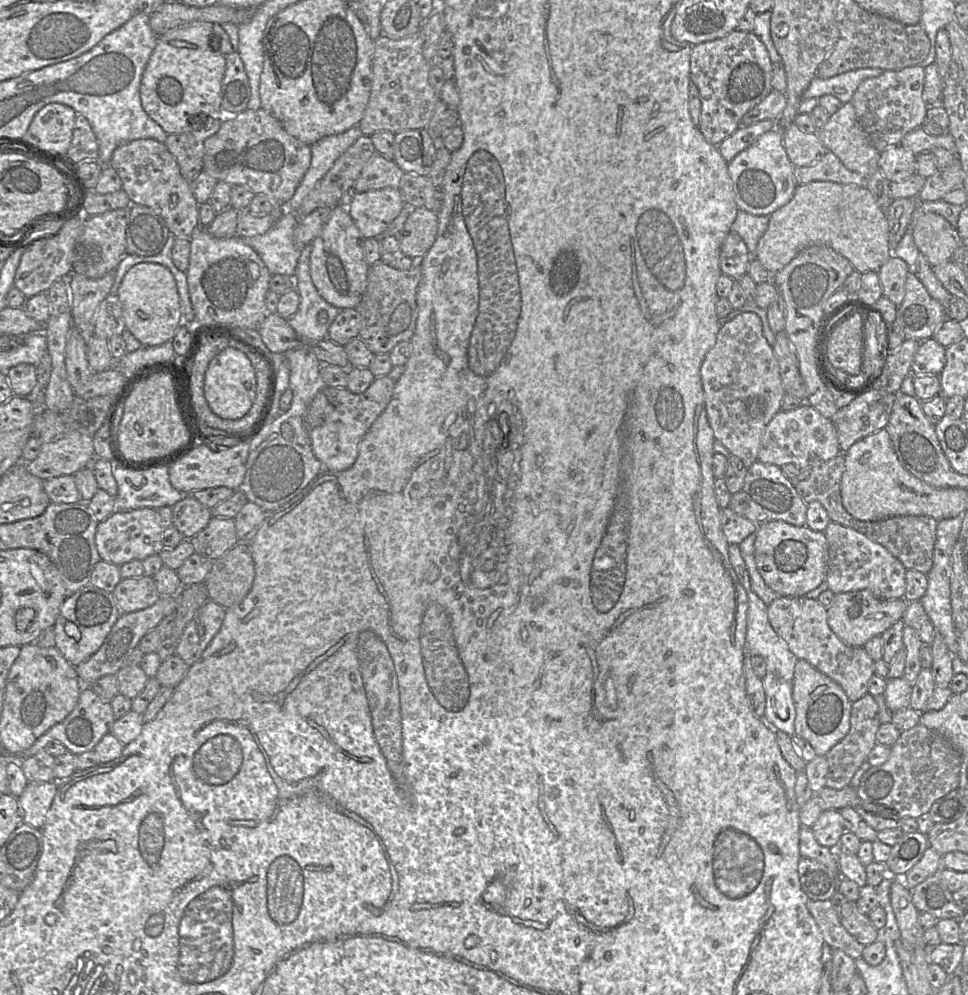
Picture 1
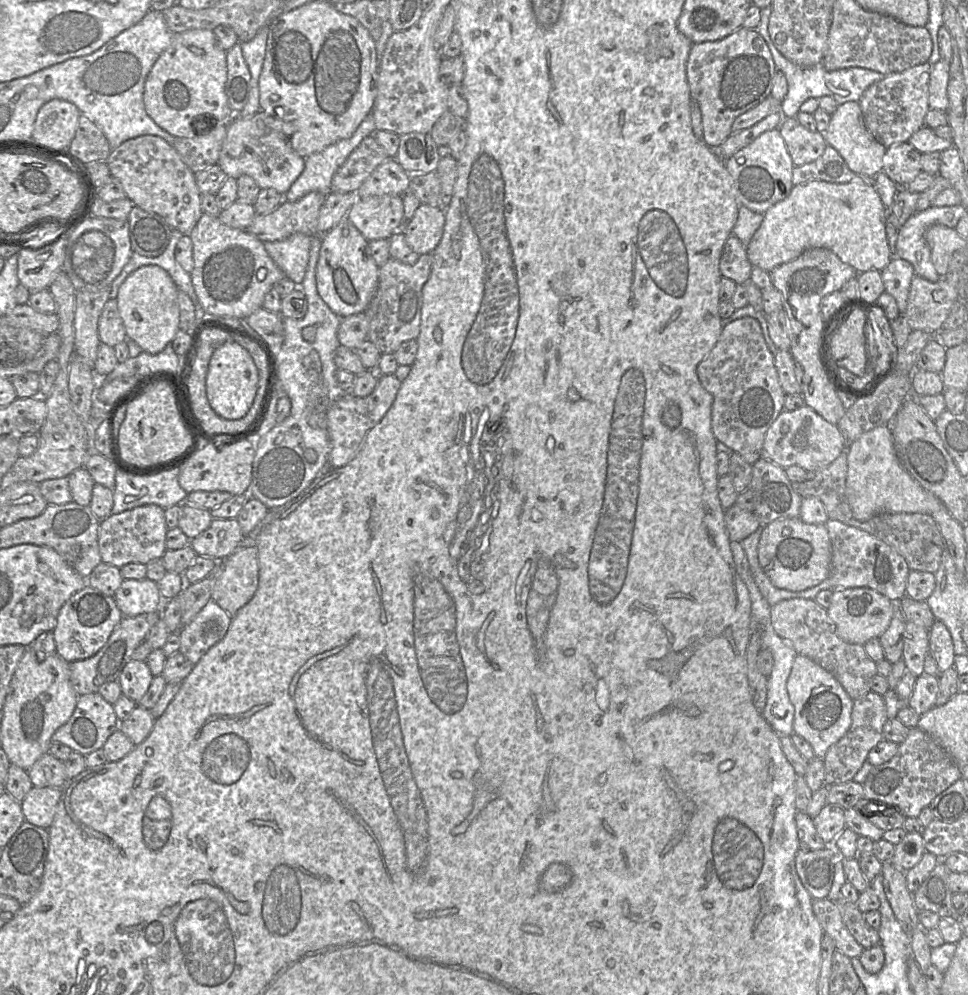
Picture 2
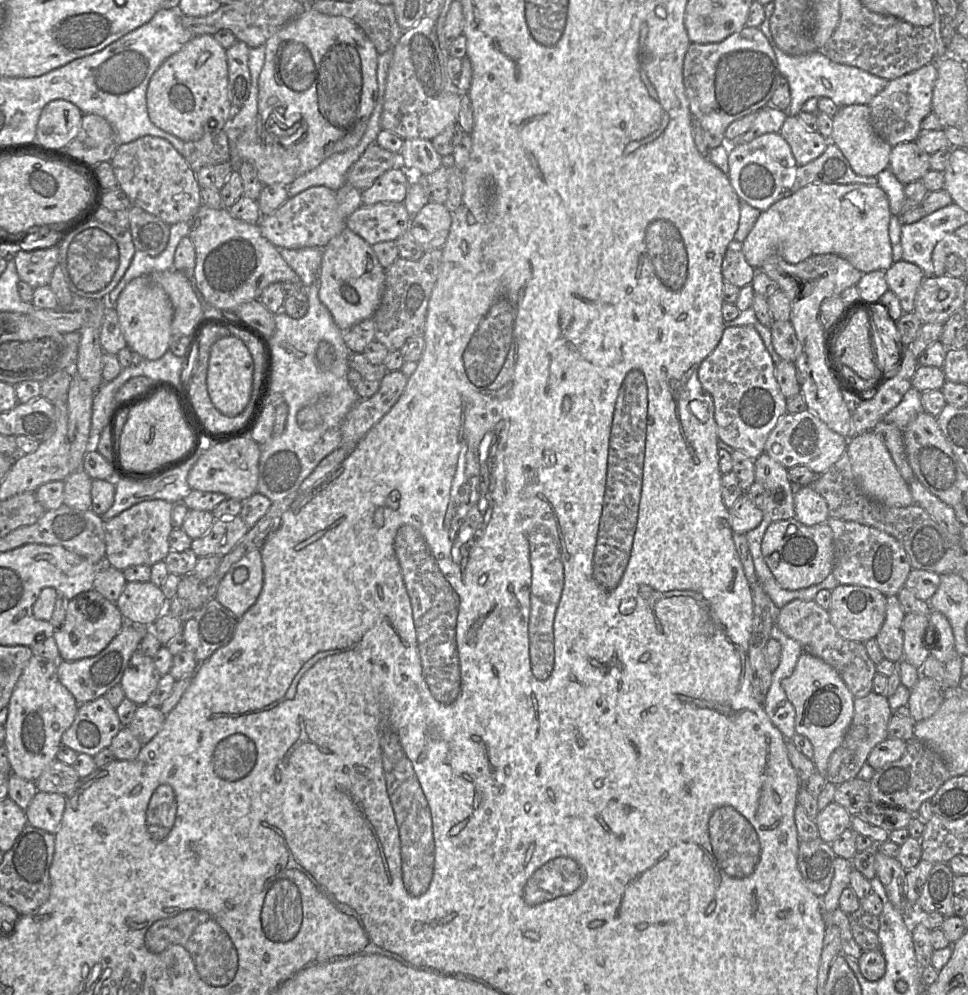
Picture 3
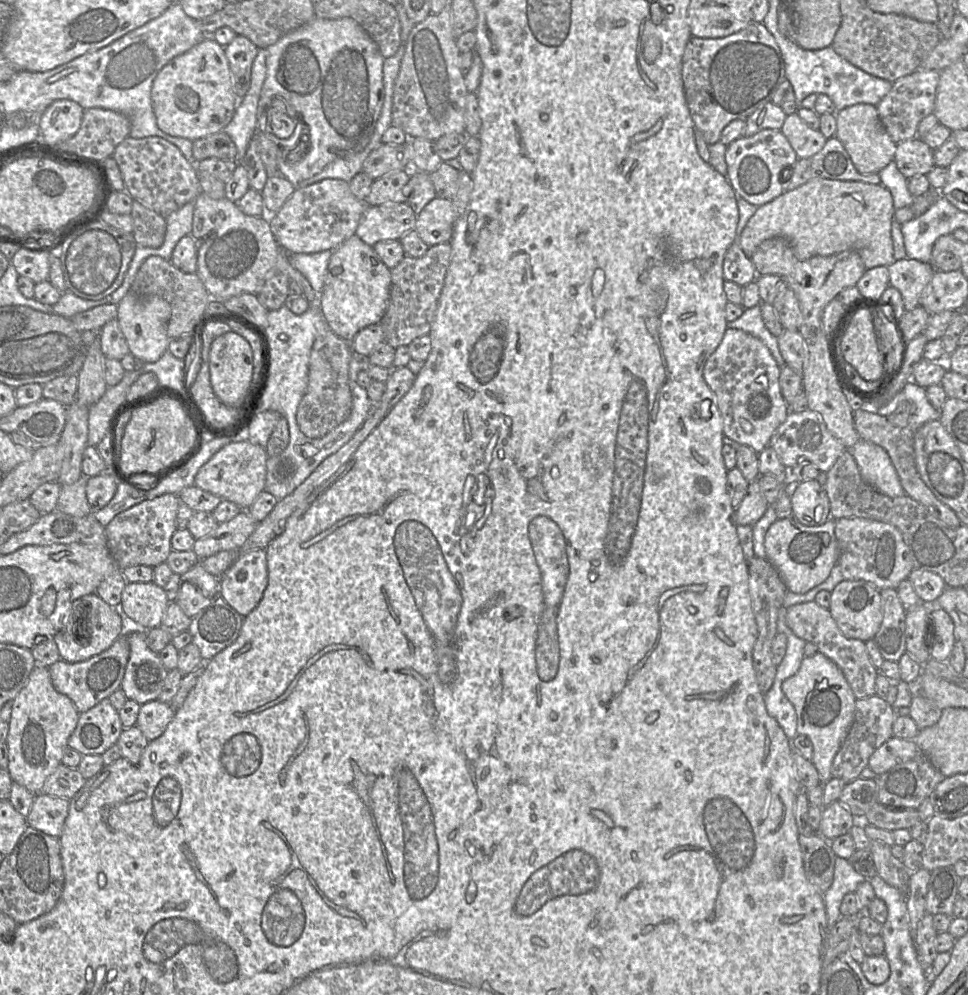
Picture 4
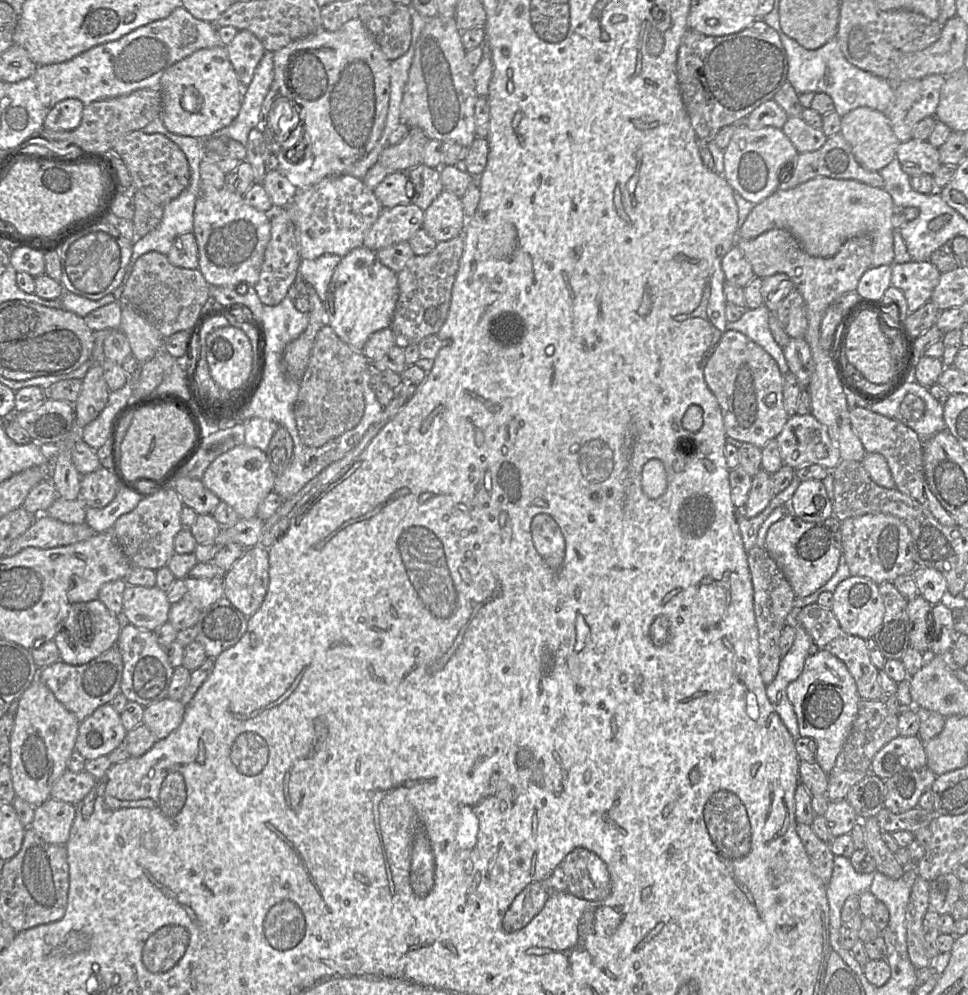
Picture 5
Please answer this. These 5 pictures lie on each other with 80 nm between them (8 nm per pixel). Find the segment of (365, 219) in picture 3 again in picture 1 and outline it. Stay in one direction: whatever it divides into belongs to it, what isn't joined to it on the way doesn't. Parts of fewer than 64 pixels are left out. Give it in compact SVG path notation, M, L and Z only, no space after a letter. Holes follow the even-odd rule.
M398 188L353 193L347 210L364 238L382 234L399 215L405 202Z

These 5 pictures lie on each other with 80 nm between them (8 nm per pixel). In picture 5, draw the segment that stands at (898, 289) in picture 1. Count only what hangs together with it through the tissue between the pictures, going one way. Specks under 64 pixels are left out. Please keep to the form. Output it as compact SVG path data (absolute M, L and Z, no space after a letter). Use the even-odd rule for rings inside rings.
M910 261L892 264L891 286L899 289L907 301L908 312L912 313L930 301L941 273L930 262Z

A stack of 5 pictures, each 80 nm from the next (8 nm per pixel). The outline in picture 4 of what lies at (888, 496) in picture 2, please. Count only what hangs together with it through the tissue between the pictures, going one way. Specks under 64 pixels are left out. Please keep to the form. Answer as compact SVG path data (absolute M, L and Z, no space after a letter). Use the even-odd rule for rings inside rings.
M859 439L850 452L862 478L874 489L889 497L906 495L896 469L884 448Z

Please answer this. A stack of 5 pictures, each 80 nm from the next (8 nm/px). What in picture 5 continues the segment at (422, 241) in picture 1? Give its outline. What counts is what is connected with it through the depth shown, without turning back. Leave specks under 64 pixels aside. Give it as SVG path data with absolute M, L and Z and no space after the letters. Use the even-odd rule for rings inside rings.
M444 190L424 210L422 228L435 241L447 241L463 232L466 224L461 198Z

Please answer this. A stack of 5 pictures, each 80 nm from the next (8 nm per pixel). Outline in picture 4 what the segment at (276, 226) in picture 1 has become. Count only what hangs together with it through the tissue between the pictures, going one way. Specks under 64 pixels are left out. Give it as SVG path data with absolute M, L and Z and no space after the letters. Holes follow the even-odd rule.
M333 250L316 253L289 253L289 262L309 281L314 291L320 295L327 275L328 264Z

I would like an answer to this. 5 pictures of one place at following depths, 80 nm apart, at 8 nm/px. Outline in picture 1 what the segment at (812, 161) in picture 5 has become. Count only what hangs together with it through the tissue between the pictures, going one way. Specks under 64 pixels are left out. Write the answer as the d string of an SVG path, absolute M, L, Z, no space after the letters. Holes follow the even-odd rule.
M831 151L811 166L794 167L793 177L797 185L813 181L830 181L842 184L855 184L866 187L867 176L848 170Z

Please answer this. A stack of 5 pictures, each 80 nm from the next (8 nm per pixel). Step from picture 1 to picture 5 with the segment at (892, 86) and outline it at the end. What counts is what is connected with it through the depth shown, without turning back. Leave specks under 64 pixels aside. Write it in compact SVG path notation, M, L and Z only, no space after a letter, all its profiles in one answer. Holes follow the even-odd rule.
M933 74L895 86L895 99L885 115L900 143L913 138L914 128L921 120L935 117L945 78L943 75Z

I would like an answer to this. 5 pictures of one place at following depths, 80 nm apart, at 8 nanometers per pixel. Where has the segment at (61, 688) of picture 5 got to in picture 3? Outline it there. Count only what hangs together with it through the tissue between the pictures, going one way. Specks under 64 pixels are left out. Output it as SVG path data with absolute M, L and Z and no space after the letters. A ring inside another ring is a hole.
M126 622L116 637L96 656L77 661L59 660L58 678L62 685L71 692L78 704L104 696L112 687L120 684L133 653L139 648L145 628L150 627L137 626Z

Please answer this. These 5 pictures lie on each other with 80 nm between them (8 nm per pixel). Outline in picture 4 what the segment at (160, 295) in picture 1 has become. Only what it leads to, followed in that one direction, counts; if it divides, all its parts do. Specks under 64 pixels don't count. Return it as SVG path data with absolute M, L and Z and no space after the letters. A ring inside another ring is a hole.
M129 292L117 305L117 320L127 341L130 353L144 363L156 362L168 350L170 338L167 326L171 316L169 303L159 296L138 296Z

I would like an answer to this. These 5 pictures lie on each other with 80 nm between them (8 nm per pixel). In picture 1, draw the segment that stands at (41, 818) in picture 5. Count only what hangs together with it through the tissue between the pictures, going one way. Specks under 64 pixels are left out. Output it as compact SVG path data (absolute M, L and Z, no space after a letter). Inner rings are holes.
M55 781L28 782L21 795L17 797L22 810L23 822L41 829L56 791Z

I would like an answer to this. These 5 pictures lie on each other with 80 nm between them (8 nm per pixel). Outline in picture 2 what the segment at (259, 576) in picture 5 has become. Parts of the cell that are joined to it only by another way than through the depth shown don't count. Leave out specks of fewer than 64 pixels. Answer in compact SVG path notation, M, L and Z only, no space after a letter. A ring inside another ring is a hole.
M256 546L238 547L218 566L216 562L212 572L214 572L215 583L211 599L233 617L240 608L252 599L258 587L259 562Z

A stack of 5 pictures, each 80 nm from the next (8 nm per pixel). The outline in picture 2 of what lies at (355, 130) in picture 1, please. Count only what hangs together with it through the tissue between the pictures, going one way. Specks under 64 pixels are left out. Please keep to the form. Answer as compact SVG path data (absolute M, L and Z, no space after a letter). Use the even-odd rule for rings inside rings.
M370 112L351 137L339 140L305 158L305 168L285 192L283 201L297 201L312 191L321 192L326 196L331 193L331 182L335 172L360 142L375 131L374 118Z

